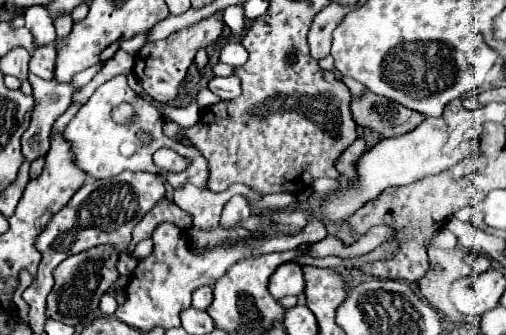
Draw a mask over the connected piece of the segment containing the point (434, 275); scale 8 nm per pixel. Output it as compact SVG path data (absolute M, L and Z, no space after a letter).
M430 245L428 247L428 257L430 257L430 271L426 277L418 283L422 297L436 309L444 309L442 313L446 315L446 307L450 297L450 285L452 281L460 277L470 277L484 273L490 267L490 259L484 255L474 255L464 249L440 249Z

